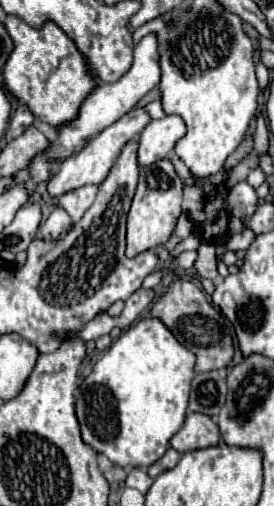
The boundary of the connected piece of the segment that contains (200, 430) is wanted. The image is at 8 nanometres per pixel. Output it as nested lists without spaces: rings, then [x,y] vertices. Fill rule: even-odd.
[[[189,413],[183,427],[171,437],[171,447],[179,453],[213,447],[219,443],[219,427],[203,413]]]

